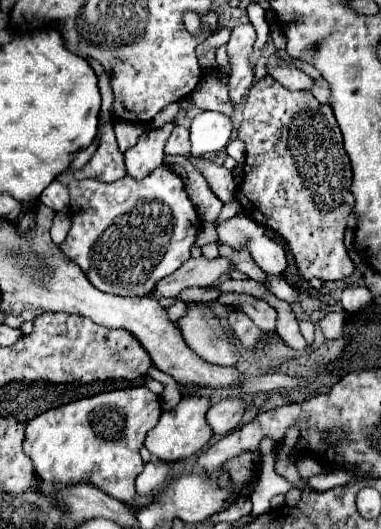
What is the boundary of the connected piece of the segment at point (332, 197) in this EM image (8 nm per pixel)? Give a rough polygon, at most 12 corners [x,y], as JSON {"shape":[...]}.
{"shape":[[249,91],[237,201],[301,279],[355,271],[353,169],[333,109]]}

